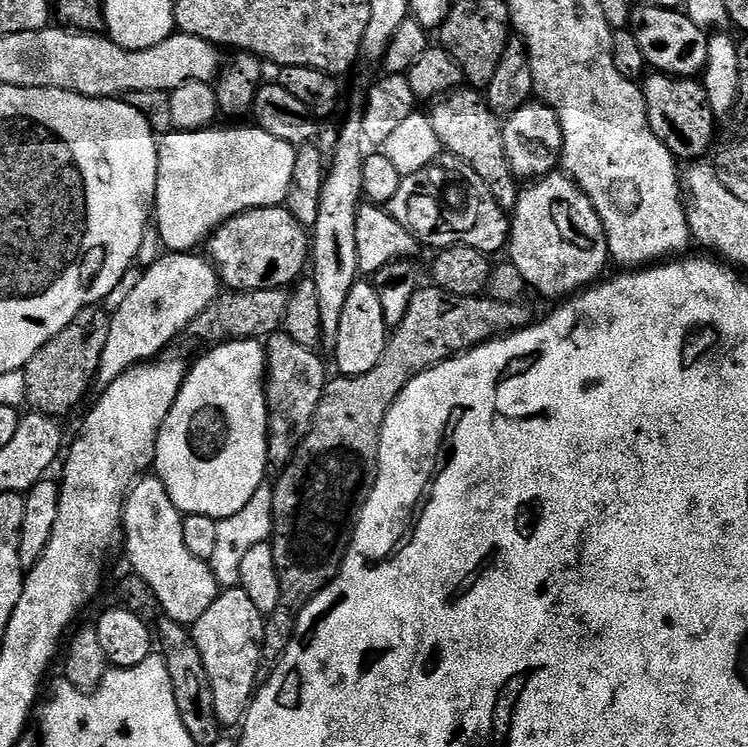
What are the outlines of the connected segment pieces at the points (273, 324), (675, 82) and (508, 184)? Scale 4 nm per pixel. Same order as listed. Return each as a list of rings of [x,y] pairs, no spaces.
[[[282,288],[274,290],[246,290],[245,292],[221,291],[216,301],[188,328],[187,339],[205,340],[208,346],[230,340],[259,340],[274,335],[284,327],[289,293]]]
[[[652,74],[643,81],[642,91],[650,126],[673,156],[684,162],[696,162],[707,157],[704,155],[716,136],[718,118],[712,113],[703,83],[696,78]]]
[[[461,86],[455,92],[449,92],[447,96],[435,101],[431,108],[430,115],[440,131],[443,147],[459,160],[466,161],[476,171],[478,178],[482,178],[482,182],[490,186],[490,194],[494,194],[503,208],[515,208],[522,188],[506,158],[501,117],[492,111],[487,99],[475,87]]]

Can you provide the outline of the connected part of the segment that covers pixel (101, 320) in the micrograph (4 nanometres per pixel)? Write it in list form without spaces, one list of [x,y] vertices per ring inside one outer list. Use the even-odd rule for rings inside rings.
[[[89,306],[83,308],[34,358],[30,358],[27,368],[23,369],[28,387],[27,403],[37,412],[44,412],[48,416],[64,418],[67,412],[72,412],[88,396],[92,388],[92,380],[97,379],[102,352],[106,350],[106,336],[108,334],[109,313],[103,312],[103,307]]]

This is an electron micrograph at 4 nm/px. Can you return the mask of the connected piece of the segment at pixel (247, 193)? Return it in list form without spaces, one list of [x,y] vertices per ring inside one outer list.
[[[259,126],[252,128],[201,128],[198,132],[173,130],[159,141],[158,182],[154,205],[154,228],[169,253],[191,253],[205,243],[216,229],[251,208],[274,208],[288,198],[294,174],[296,148],[266,134]]]

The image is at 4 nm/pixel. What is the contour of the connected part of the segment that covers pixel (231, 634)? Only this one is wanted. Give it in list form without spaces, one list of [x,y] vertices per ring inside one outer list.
[[[240,587],[226,588],[216,597],[214,606],[198,618],[196,624],[191,625],[192,638],[197,644],[198,652],[201,655],[202,663],[206,666],[209,674],[210,686],[213,687],[214,710],[217,712],[217,720],[221,729],[228,730],[235,726],[243,725],[244,717],[248,715],[248,707],[252,704],[252,698],[258,691],[258,681],[260,680],[260,655],[264,649],[264,625],[265,616],[250,602],[246,595],[246,590]]]

